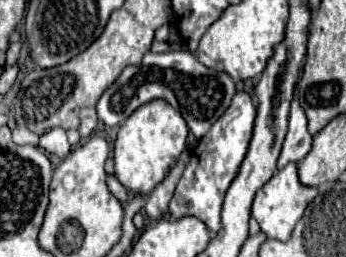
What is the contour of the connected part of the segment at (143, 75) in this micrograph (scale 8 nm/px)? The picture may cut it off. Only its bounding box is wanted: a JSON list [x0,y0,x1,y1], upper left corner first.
[96,50,236,138]

